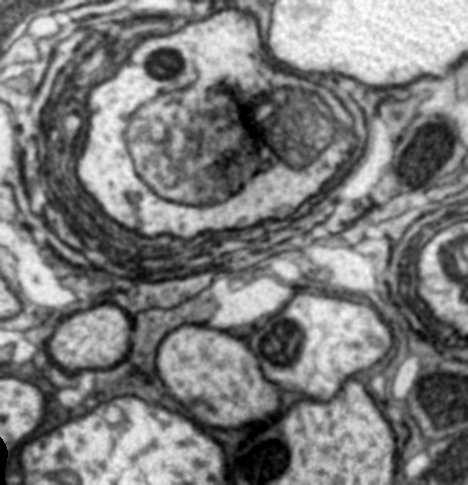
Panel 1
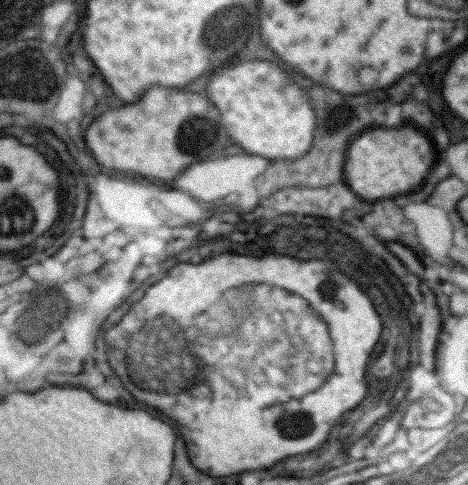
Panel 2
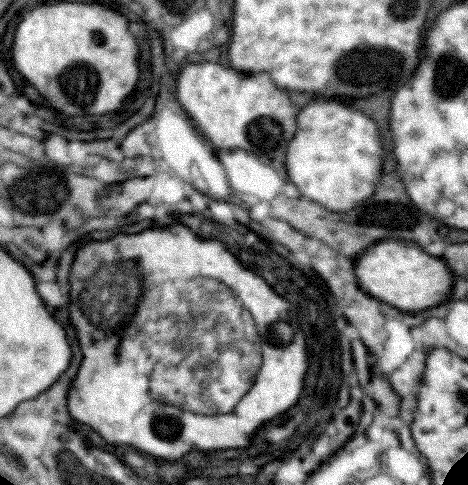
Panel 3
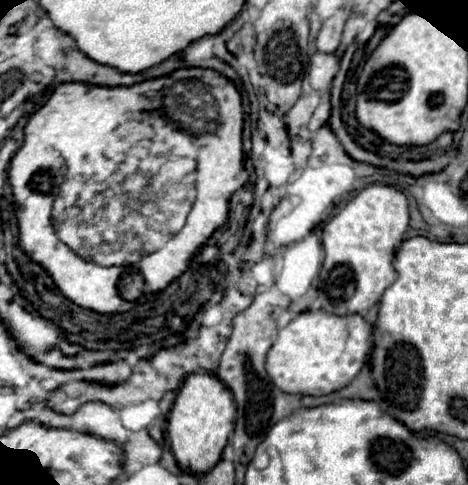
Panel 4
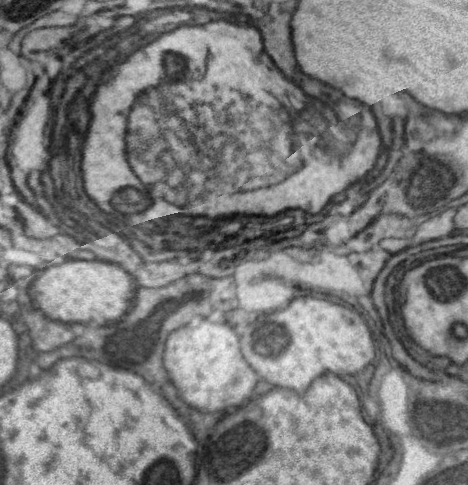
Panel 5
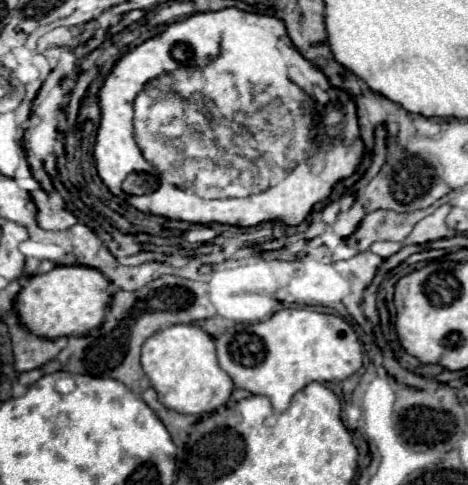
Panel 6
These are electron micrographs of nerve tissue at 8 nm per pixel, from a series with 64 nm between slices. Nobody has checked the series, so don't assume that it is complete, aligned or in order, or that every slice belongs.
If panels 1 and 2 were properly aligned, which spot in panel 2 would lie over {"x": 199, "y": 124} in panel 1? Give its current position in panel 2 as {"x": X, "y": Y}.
{"x": 258, "y": 365}

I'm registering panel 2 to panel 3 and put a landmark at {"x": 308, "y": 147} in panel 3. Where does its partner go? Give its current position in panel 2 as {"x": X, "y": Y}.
{"x": 244, "y": 117}

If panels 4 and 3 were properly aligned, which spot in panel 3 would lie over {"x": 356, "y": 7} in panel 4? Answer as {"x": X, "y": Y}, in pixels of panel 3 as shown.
{"x": 0, "y": 120}

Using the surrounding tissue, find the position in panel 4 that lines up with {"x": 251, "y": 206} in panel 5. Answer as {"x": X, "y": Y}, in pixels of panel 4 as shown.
{"x": 199, "y": 230}

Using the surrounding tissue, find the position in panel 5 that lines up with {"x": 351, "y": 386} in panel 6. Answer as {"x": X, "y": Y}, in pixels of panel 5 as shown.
{"x": 366, "y": 377}

